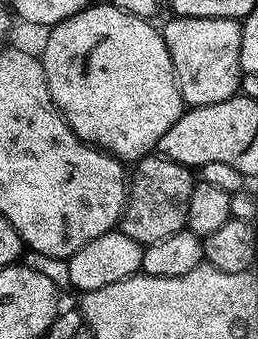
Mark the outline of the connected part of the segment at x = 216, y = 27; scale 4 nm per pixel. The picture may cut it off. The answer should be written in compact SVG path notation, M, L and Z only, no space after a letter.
M169 16L169 21L162 25L164 42L170 51L170 59L174 67L176 82L185 106L209 105L222 103L226 99L240 93L240 48L242 35L240 21L237 19L206 19L205 17L177 17Z

